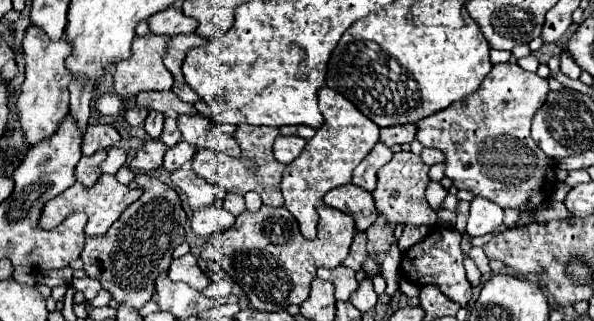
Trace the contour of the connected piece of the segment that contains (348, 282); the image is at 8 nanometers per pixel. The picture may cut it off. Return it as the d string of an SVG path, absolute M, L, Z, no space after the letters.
M335 267L335 269L319 269L317 271L319 279L331 281L335 285L335 297L339 301L349 301L351 295L355 293L355 289L359 287L357 279L355 279L355 271L349 267Z

